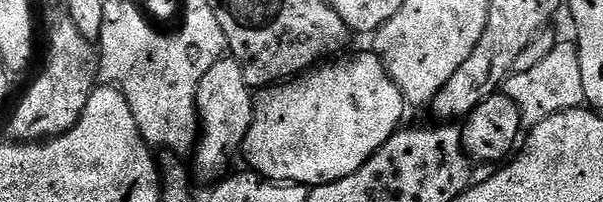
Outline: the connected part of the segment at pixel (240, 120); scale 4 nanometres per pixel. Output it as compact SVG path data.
M220 58L214 64L214 68L210 68L206 76L202 76L202 84L198 84L196 93L198 141L194 147L194 170L199 177L201 174L204 178L220 180L229 173L228 165L231 164L232 157L243 147L244 137L252 123L253 105L253 87L246 84L246 76L235 58Z

